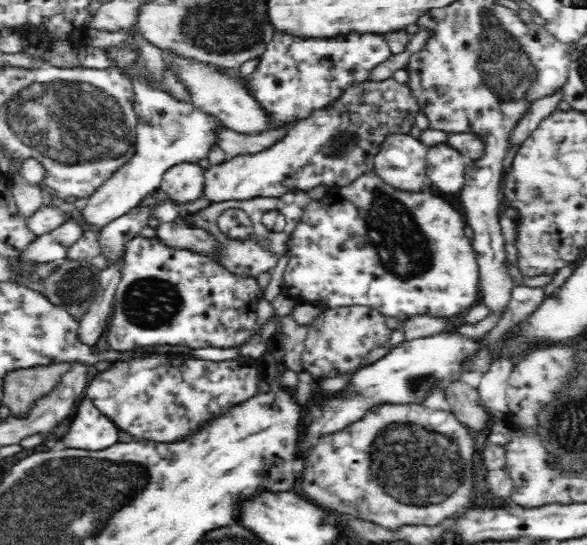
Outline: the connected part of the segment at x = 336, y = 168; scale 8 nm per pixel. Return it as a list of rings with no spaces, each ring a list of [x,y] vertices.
[[[392,76],[380,82],[354,83],[329,107],[313,111],[307,118],[295,121],[271,146],[259,152],[235,155],[219,164],[211,163],[204,170],[202,197],[211,202],[247,200],[261,196],[279,197],[297,190],[307,192],[320,185],[343,187],[373,169],[375,155],[386,136],[394,132],[409,133],[419,112],[417,99],[412,95],[410,87],[407,83],[399,84]]]

